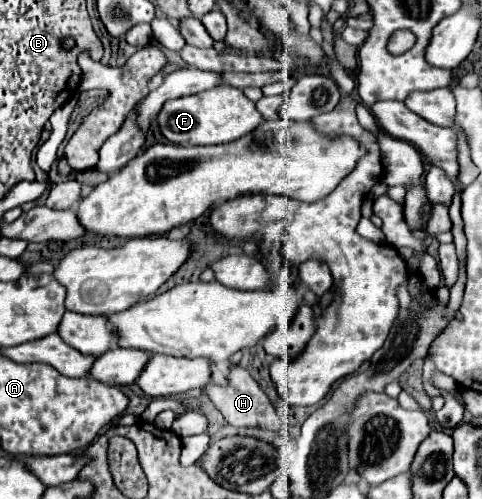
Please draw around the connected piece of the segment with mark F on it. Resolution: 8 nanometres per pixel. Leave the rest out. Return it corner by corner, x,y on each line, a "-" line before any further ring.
215,86
211,90
205,90
193,96
167,100
157,116
157,122
159,122
161,134
173,144
205,146
205,144
227,144
243,138
259,124
263,124
263,116
255,108
255,102
251,102
243,94
243,90
231,88
231,86

